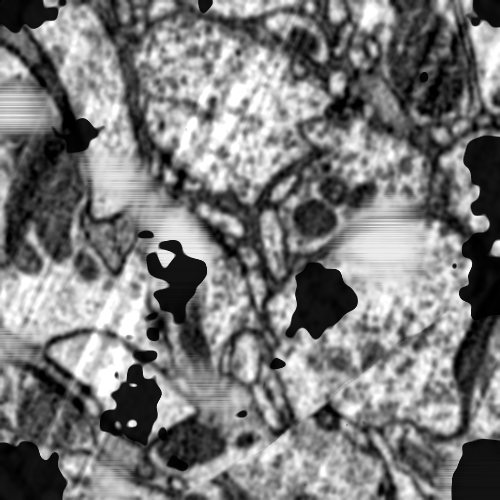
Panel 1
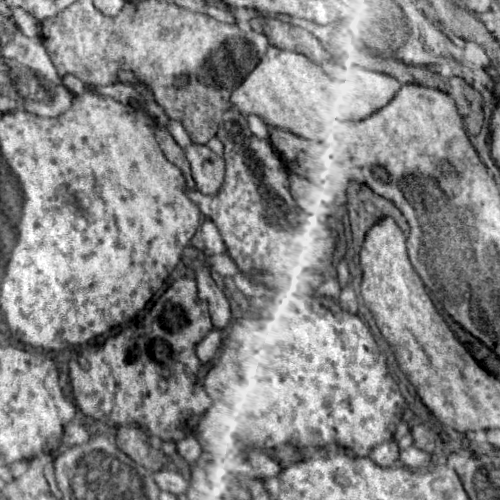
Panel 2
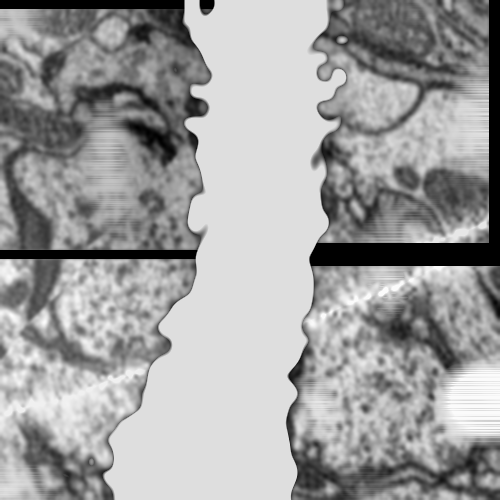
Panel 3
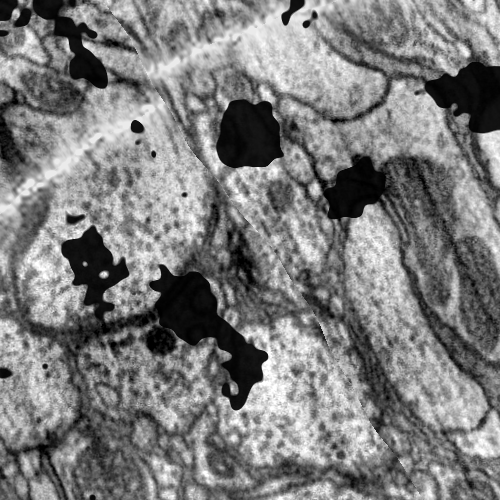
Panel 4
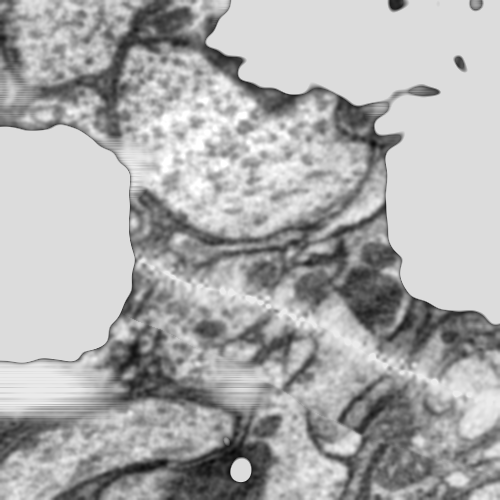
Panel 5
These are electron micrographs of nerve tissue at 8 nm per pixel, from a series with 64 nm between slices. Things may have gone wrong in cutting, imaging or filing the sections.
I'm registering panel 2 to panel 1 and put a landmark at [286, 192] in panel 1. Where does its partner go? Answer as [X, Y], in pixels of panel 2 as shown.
[210, 336]

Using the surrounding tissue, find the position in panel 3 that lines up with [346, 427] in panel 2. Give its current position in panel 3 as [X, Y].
[423, 453]

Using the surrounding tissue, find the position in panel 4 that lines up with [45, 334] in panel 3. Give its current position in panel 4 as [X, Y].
[2, 301]

